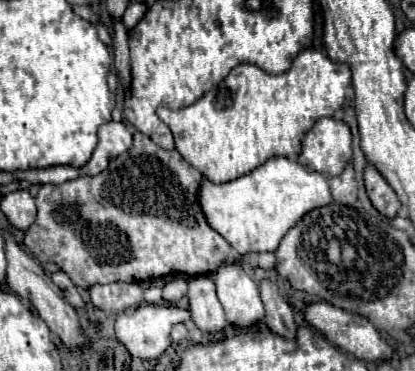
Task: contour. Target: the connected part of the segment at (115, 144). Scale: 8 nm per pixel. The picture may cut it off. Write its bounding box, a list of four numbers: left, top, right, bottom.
[80,121,132,175]

